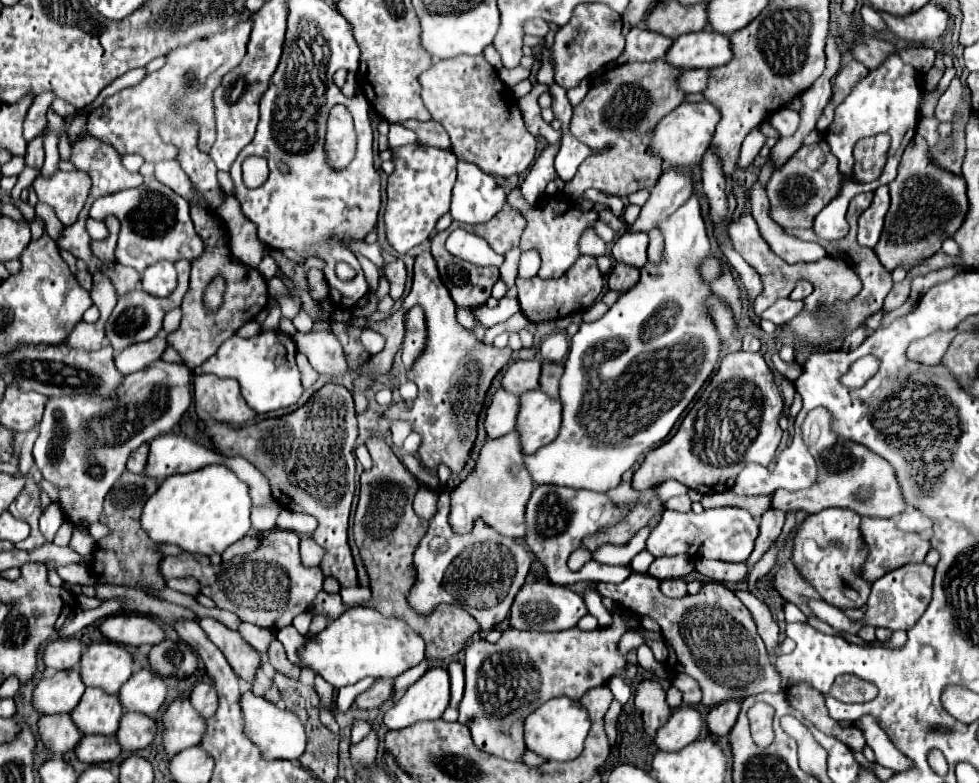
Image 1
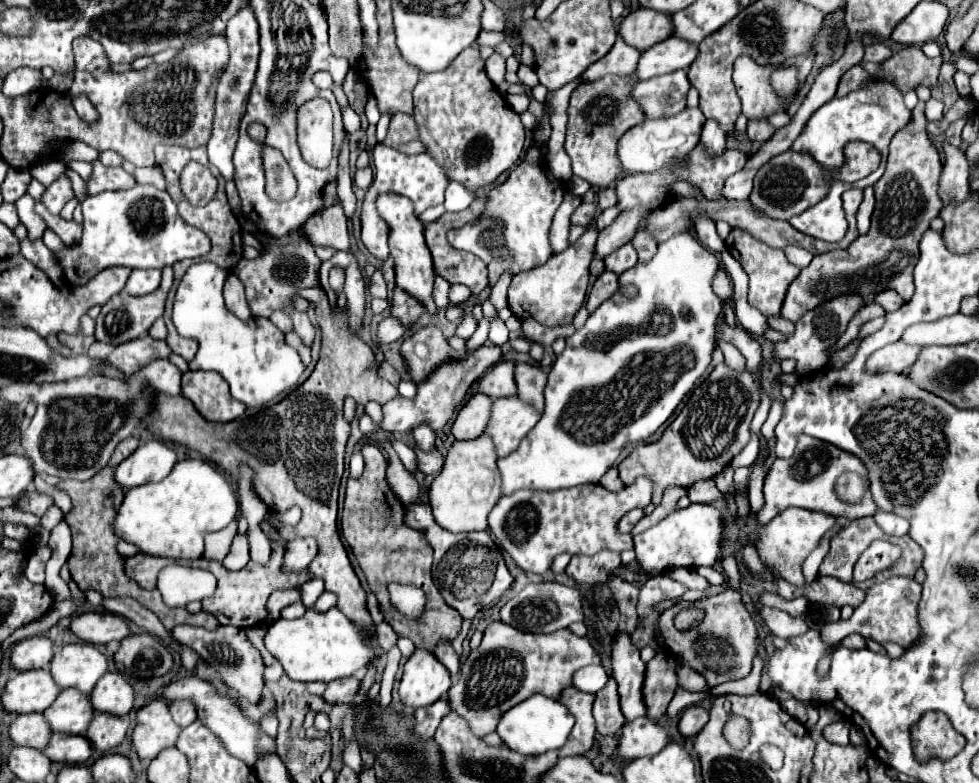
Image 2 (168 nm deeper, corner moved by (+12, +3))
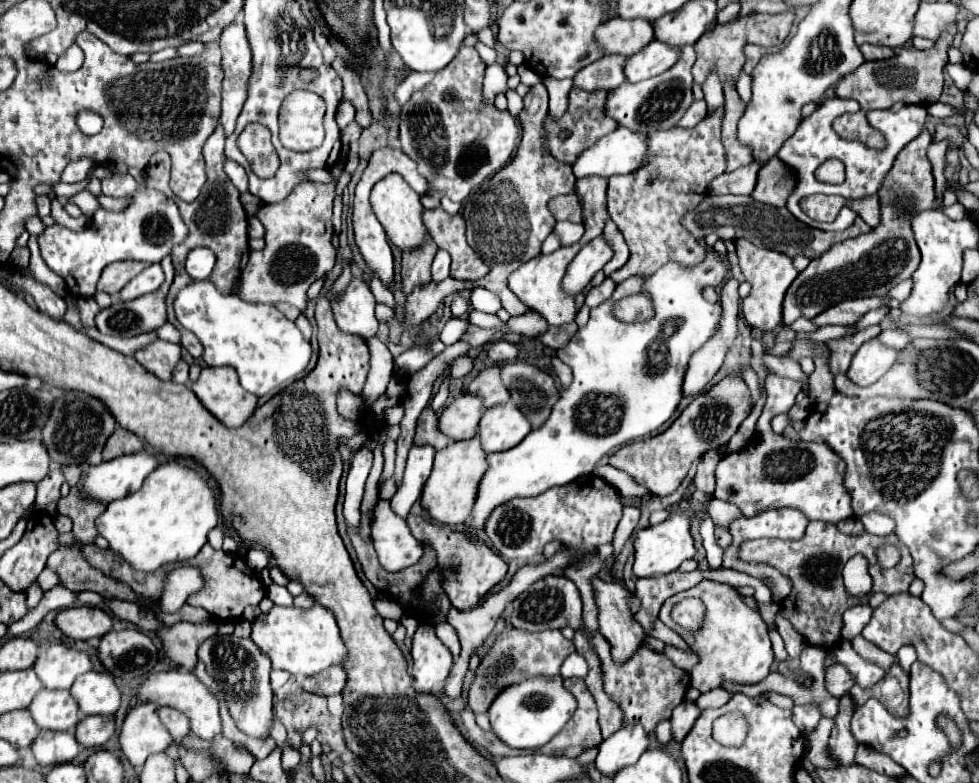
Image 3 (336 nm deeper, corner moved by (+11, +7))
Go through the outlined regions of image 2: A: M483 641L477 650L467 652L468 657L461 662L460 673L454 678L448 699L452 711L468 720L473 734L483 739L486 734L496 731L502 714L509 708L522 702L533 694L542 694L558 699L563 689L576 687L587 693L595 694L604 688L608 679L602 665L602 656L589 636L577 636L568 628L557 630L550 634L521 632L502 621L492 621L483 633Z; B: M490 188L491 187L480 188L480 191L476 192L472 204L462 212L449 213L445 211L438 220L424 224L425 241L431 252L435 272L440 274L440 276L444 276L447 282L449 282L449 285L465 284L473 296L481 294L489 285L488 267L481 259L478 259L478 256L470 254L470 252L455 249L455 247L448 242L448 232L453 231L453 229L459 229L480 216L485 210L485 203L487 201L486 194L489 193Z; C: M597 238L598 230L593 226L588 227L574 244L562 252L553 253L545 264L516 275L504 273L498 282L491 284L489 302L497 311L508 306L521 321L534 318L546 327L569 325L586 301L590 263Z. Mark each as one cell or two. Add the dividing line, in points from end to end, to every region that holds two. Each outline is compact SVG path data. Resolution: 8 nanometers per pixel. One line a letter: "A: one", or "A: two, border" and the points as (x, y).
A: two, border (601, 664), (590, 663), (580, 667), (572, 675), (572, 685)
B: one
C: two, border (512, 275), (507, 286), (508, 305)

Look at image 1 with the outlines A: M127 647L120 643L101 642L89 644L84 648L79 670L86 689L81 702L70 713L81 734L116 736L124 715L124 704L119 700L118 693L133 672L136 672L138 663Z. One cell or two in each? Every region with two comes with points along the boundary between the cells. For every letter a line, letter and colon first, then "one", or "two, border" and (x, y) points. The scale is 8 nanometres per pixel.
A: two, border (86, 688), (98, 686), (109, 693), (117, 694)

